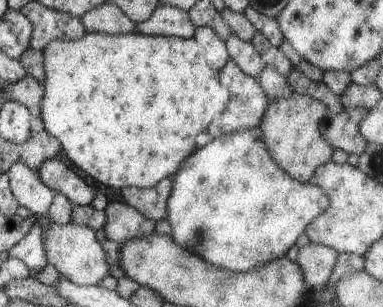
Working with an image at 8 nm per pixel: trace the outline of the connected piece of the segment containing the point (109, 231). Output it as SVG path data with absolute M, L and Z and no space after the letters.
M110 202L104 210L107 222L103 227L105 236L122 245L132 238L143 238L155 231L155 221L143 216L124 202Z

